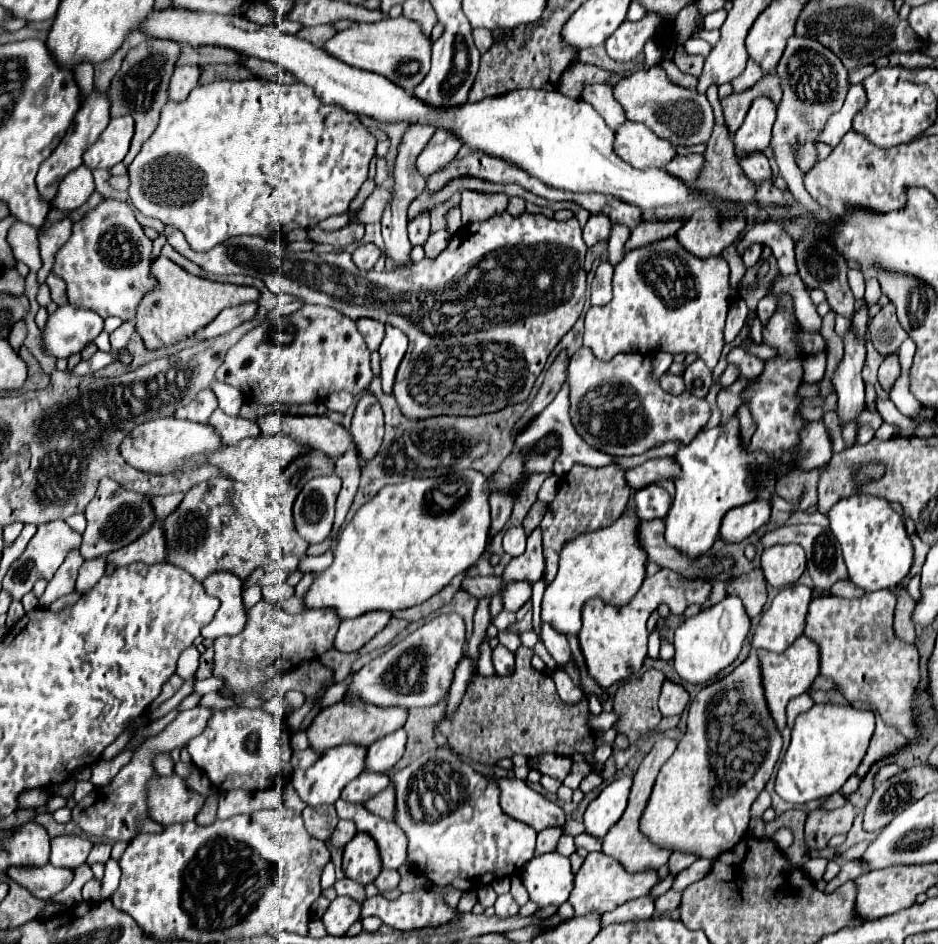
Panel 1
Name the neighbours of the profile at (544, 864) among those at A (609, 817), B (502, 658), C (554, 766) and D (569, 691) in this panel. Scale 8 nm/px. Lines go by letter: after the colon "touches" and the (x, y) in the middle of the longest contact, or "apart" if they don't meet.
A: apart
B: apart
C: apart
D: apart

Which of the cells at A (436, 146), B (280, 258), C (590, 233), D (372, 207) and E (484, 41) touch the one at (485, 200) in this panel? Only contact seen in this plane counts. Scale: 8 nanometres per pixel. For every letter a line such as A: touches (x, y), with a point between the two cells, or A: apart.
A: apart
B: touches (485, 219)
C: apart
D: apart
E: apart

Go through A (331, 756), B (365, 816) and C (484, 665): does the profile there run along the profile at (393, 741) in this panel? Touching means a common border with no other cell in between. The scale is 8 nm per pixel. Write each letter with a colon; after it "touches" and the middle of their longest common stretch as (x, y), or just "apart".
A: touches (365, 758)
B: apart
C: apart

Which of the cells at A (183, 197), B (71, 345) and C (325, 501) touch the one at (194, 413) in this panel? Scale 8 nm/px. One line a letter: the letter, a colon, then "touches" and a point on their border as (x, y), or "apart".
A: apart
B: apart
C: apart

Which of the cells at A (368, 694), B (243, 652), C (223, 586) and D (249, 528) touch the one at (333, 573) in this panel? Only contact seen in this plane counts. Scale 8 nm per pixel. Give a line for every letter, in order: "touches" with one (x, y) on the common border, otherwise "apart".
A: apart
B: touches (327, 607)
C: apart
D: apart

